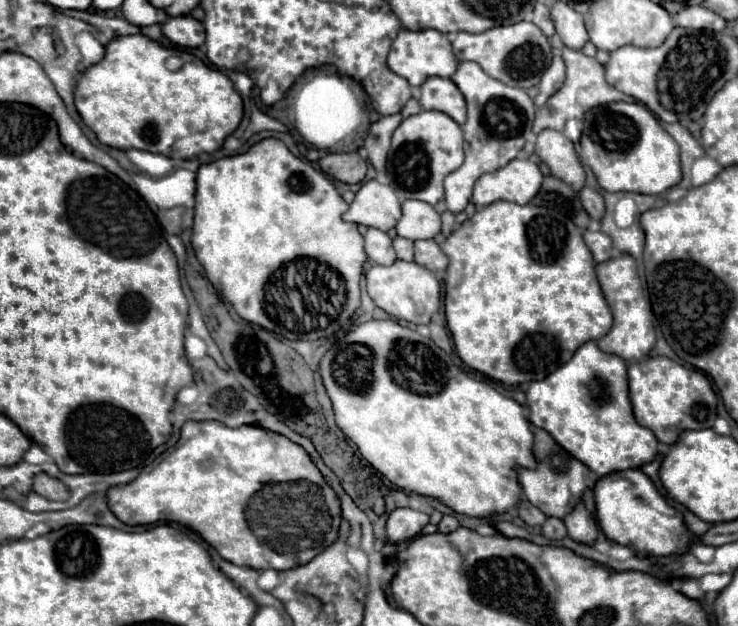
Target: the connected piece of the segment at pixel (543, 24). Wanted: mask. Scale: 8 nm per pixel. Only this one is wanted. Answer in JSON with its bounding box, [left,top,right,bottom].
[532,3,554,37]

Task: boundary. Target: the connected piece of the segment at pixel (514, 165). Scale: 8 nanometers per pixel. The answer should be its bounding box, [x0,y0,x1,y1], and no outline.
[472,157,542,207]

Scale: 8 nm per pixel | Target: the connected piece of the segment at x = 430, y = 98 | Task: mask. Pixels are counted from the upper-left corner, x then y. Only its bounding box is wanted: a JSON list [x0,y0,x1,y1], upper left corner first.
[420,77,466,125]

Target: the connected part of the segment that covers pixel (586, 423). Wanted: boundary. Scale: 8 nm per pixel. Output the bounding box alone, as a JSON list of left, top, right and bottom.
[526,341,658,477]

